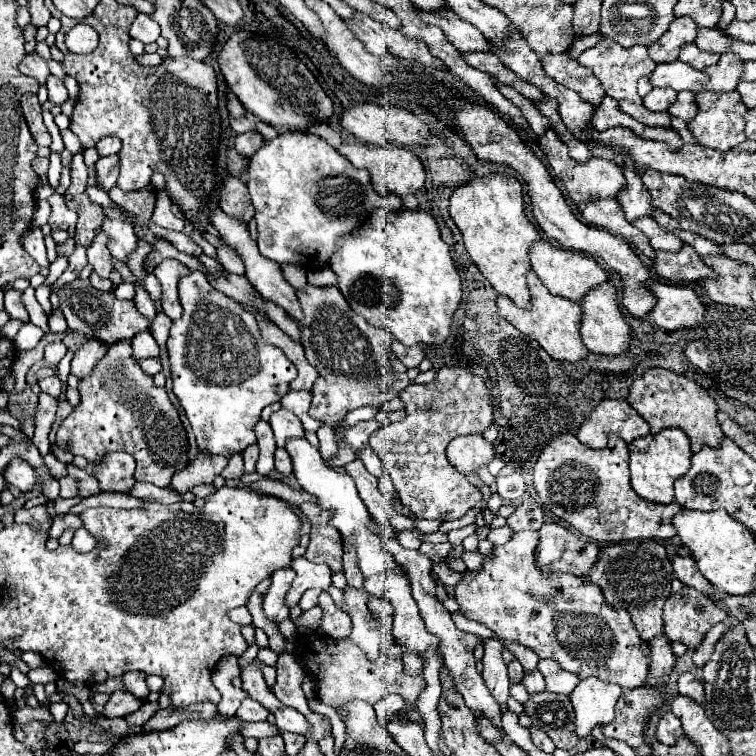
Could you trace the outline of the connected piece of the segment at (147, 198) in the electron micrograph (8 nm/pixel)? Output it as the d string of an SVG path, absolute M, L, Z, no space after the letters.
M114 186L110 192L110 198L124 208L126 212L130 212L134 217L134 230L139 239L146 240L154 250L156 238L154 234L150 234L148 230L148 222L154 210L154 202L156 202L156 192L152 188L144 188L144 190L134 190L134 192L124 192L118 186Z

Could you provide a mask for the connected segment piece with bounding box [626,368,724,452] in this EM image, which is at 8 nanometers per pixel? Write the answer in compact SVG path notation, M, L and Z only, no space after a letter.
M650 368L646 370L628 390L626 402L650 424L652 434L658 434L664 428L678 426L686 432L686 436L692 442L692 452L698 452L704 444L708 446L720 446L724 434L716 420L716 402L710 398L710 394L694 380L676 374L666 368Z

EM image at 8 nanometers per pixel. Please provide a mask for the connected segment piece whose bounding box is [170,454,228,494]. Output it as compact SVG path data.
M198 454L184 470L174 474L174 478L170 482L170 488L184 494L184 492L190 492L194 486L212 484L214 478L222 474L226 464L228 464L226 456L210 458L208 454Z

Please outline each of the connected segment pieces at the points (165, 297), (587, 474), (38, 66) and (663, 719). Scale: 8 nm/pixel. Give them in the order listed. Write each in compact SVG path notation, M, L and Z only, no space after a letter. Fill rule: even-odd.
M168 258L168 260L162 260L156 266L154 274L162 284L162 308L164 308L164 312L172 320L178 320L180 314L182 314L182 306L180 306L180 300L178 300L178 282L186 274L190 274L190 270L182 262Z
M564 434L554 438L540 452L532 468L532 484L542 504L582 532L594 542L630 542L630 540L670 540L676 536L672 516L680 512L680 504L656 506L642 500L630 486L628 444L620 436L610 436L610 444L602 450L584 446L576 436Z
M26 54L26 58L18 64L18 70L22 74L26 74L26 76L36 78L40 84L44 84L46 78L48 78L48 74L50 74L50 70L46 66L46 60L40 58L38 54Z
M664 712L658 718L658 726L656 726L656 738L658 738L658 742L672 746L680 736L682 736L682 726L680 726L678 718L672 712Z

